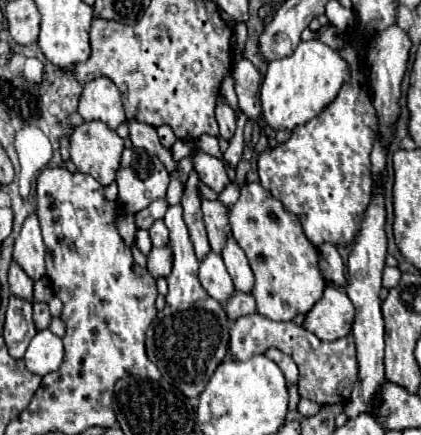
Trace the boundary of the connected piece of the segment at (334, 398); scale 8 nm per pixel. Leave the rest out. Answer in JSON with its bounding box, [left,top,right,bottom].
[229,312,357,406]

